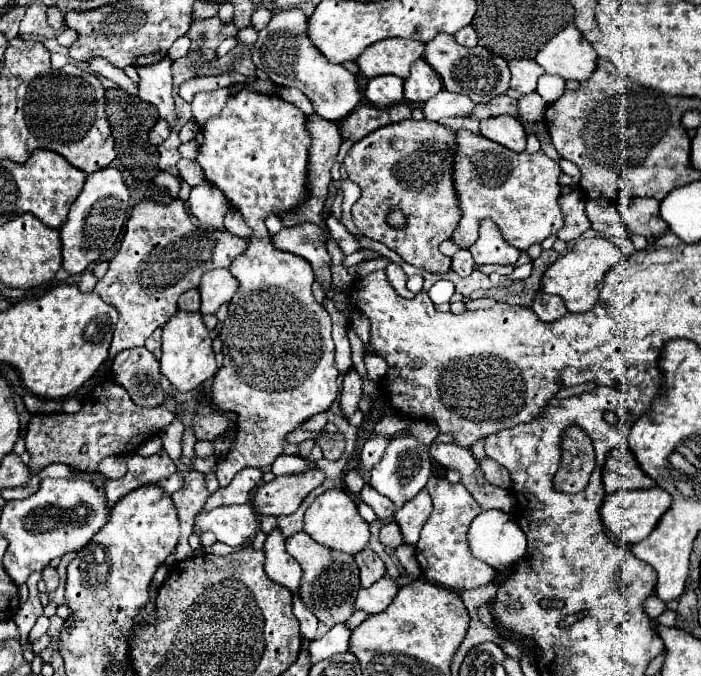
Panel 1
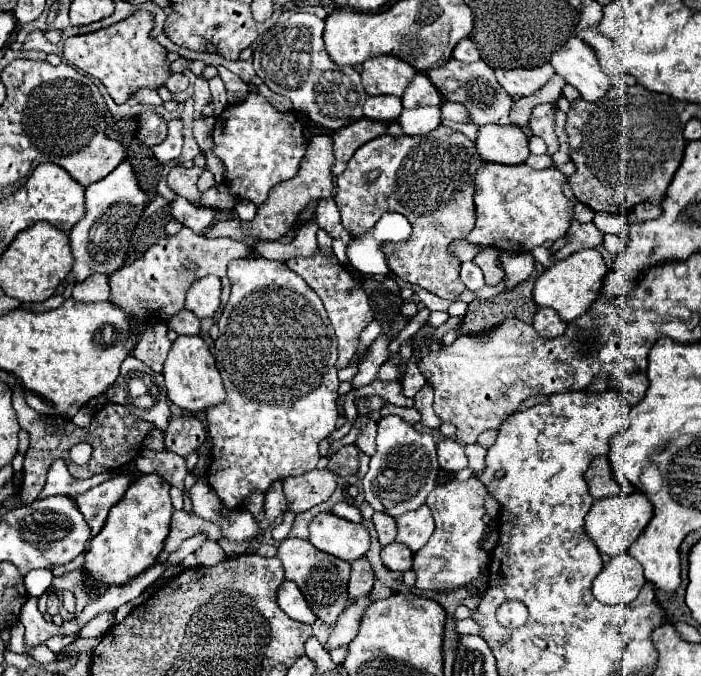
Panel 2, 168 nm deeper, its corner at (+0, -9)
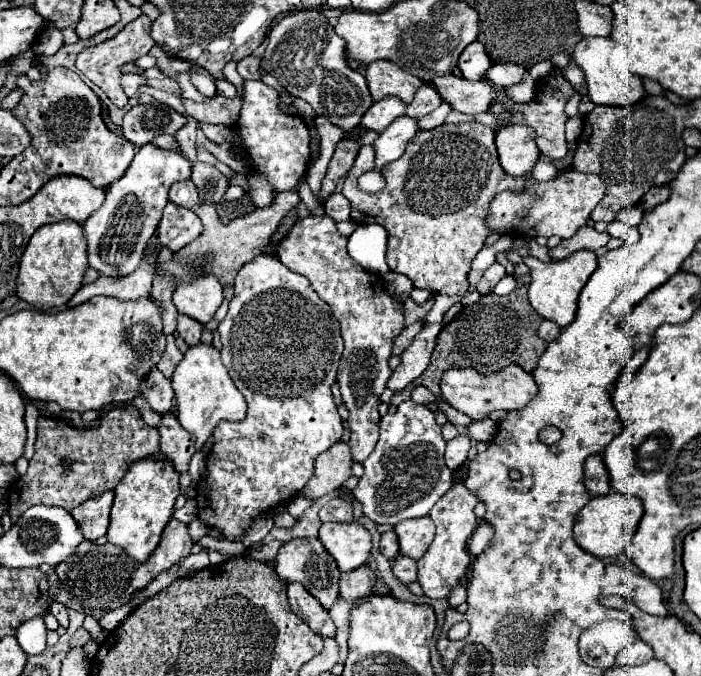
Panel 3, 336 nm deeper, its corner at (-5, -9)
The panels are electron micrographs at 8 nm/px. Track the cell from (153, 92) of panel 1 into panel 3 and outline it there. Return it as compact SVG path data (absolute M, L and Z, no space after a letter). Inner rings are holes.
M143 145L131 161L127 173L107 187L105 203L85 223L83 231L89 245L89 265L107 277L121 277L135 271L149 247L161 213L169 203L169 189L175 181L191 177L191 163L179 153Z

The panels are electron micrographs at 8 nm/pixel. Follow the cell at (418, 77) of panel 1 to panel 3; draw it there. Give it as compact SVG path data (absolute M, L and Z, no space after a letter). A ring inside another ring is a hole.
M425 83L425 85L415 93L413 101L407 105L407 115L413 117L413 119L425 117L425 115L431 113L433 109L437 109L441 103L443 103L443 101L441 101L441 97L437 95L435 87Z

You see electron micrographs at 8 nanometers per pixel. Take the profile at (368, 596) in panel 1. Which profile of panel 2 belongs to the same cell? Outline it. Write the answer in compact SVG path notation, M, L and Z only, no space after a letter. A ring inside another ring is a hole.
M366 595L366 597L358 597L342 615L340 619L336 621L336 627L334 627L334 633L330 635L328 639L328 645L326 649L332 649L332 647L338 647L338 645L346 645L350 643L358 629L360 629L360 621L366 613L366 609L372 605L372 599Z

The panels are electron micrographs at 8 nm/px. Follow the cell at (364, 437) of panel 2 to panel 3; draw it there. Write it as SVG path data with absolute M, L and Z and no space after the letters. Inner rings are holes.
M309 215L299 219L291 233L281 241L279 261L291 271L309 279L313 291L331 307L341 325L345 349L339 361L337 383L342 401L349 409L349 447L353 459L363 463L377 443L381 419L377 407L381 403L379 397L385 389L385 383L393 373L387 363L391 357L393 341L405 329L403 305L389 295L381 275L365 271L355 259L349 257L347 237L339 235L335 221L327 215Z

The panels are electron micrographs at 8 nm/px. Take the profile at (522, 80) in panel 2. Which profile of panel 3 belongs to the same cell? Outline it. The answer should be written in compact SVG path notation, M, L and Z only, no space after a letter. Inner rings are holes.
M505 63L505 65L495 65L487 71L487 77L491 77L497 85L503 87L511 87L515 83L519 83L525 75L525 67L515 65L515 63Z

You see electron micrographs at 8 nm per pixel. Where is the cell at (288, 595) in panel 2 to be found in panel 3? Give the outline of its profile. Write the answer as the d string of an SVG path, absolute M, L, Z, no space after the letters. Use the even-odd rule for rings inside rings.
M291 583L287 597L289 597L289 605L291 605L293 613L297 613L309 625L309 629L313 633L321 635L323 639L335 637L337 629L335 629L335 623L329 617L327 609L321 607L321 603L313 595L309 595L309 591L305 591L305 587L301 587L301 583Z

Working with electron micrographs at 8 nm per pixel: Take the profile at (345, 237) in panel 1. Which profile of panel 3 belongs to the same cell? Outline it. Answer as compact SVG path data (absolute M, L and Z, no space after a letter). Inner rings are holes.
M333 193L329 195L329 199L325 201L325 215L329 215L335 221L349 221L349 201L341 195L341 193Z

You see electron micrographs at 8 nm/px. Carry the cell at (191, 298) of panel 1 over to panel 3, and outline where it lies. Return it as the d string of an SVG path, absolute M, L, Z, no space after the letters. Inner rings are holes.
M179 315L179 319L177 319L177 331L179 331L179 335L185 339L185 343L187 343L189 347L193 347L193 345L199 343L203 325L197 323L195 319L189 319L187 315Z

